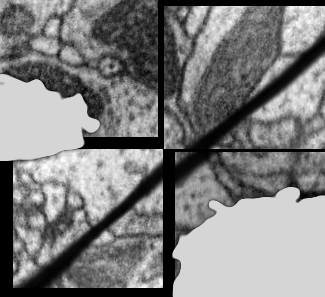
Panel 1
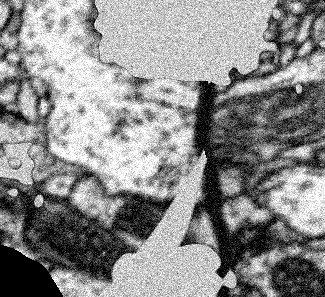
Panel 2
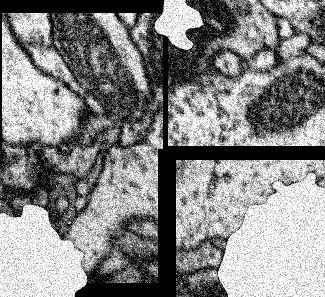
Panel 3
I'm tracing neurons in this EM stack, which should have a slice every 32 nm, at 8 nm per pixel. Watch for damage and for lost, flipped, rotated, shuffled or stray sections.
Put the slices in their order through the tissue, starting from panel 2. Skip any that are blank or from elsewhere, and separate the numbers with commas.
2, 3, 1

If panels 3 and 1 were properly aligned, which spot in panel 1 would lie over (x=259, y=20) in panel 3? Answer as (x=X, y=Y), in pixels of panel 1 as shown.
(x=74, y=25)

